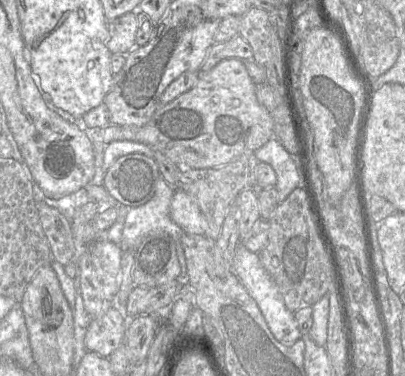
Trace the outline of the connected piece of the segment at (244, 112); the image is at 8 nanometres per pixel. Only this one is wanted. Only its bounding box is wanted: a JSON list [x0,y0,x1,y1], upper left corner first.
[87,58,274,169]

